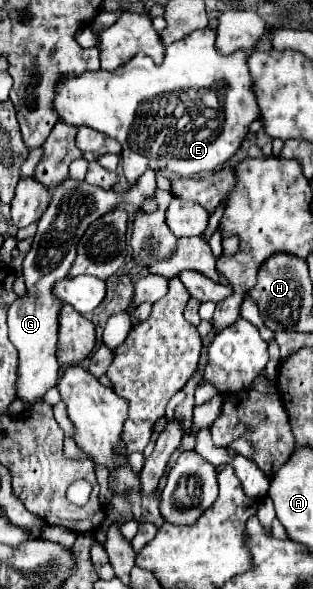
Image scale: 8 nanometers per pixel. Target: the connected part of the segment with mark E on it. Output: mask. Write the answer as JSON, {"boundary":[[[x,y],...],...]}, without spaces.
{"boundary":[[[199,28],[199,30],[191,32],[191,34],[187,34],[185,38],[169,44],[165,48],[163,64],[155,64],[145,54],[137,54],[135,58],[131,58],[129,62],[125,62],[123,66],[119,66],[113,72],[105,72],[105,70],[91,72],[91,70],[87,70],[83,74],[65,74],[55,84],[53,110],[57,112],[61,122],[65,122],[69,126],[77,126],[77,128],[79,126],[89,126],[89,128],[93,128],[93,130],[97,130],[101,134],[107,134],[109,138],[115,138],[123,146],[123,176],[127,178],[129,186],[133,186],[145,170],[169,170],[175,176],[185,176],[185,178],[187,176],[201,176],[205,172],[215,172],[219,166],[223,166],[227,160],[231,160],[231,156],[239,150],[239,146],[247,138],[249,126],[259,118],[259,104],[257,104],[257,98],[255,98],[255,92],[253,92],[253,78],[251,78],[251,72],[249,72],[249,66],[247,66],[247,60],[249,60],[251,54],[245,52],[245,50],[237,50],[233,54],[221,54],[215,48],[215,40],[217,40],[217,30],[213,30],[213,28]]]}

